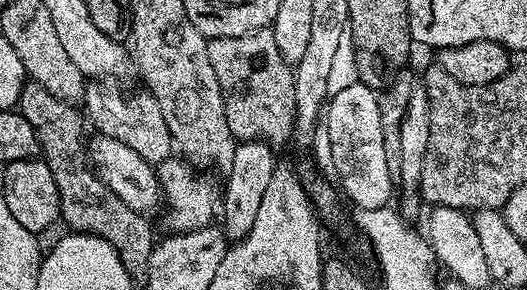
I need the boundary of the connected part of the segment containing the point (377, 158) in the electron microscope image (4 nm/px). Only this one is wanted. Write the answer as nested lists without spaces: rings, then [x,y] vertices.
[[[361,81],[330,95],[324,107],[324,140],[331,151],[330,167],[338,174],[337,186],[358,209],[387,206],[386,178],[391,178],[392,163],[386,160],[388,144],[380,125],[380,105],[375,88]]]

